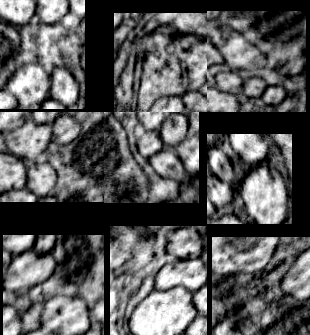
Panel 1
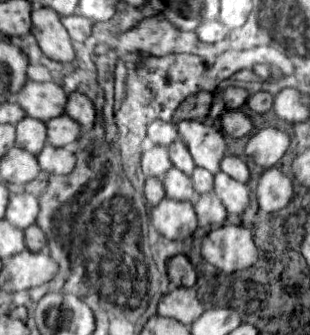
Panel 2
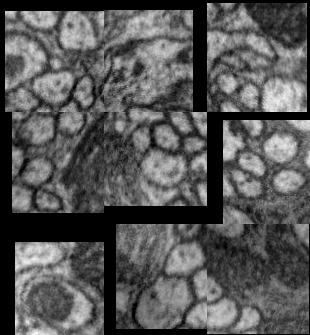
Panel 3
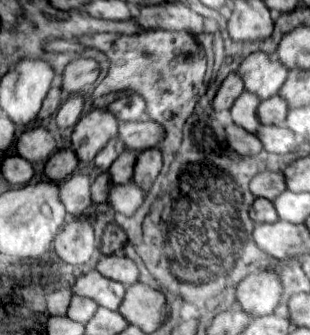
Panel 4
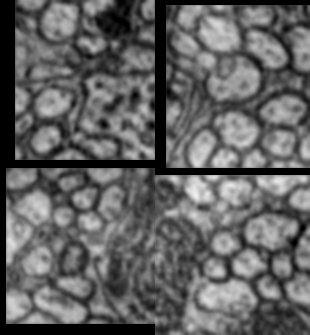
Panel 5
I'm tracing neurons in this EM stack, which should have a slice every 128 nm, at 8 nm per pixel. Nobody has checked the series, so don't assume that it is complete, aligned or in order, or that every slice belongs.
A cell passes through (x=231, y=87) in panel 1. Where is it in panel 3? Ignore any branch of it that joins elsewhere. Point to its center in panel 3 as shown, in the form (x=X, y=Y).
(x=228, y=83)

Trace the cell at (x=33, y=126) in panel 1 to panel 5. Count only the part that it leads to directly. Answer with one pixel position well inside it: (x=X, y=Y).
(x=237, y=192)

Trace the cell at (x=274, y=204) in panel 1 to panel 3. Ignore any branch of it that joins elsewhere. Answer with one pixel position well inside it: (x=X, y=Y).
(x=287, y=181)

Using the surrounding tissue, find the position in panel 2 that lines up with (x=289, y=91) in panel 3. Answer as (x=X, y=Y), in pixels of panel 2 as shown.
(x=304, y=97)

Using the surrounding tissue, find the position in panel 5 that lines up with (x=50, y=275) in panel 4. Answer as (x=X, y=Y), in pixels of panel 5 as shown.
(x=14, y=286)

